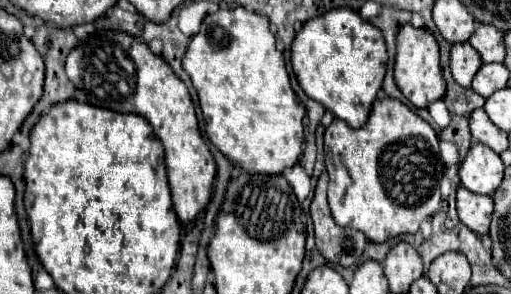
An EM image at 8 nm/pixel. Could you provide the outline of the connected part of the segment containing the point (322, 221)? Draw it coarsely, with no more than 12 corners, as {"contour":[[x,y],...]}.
{"contour":[[322,171],[310,207],[316,249],[332,265],[360,263],[368,239],[334,223]]}

